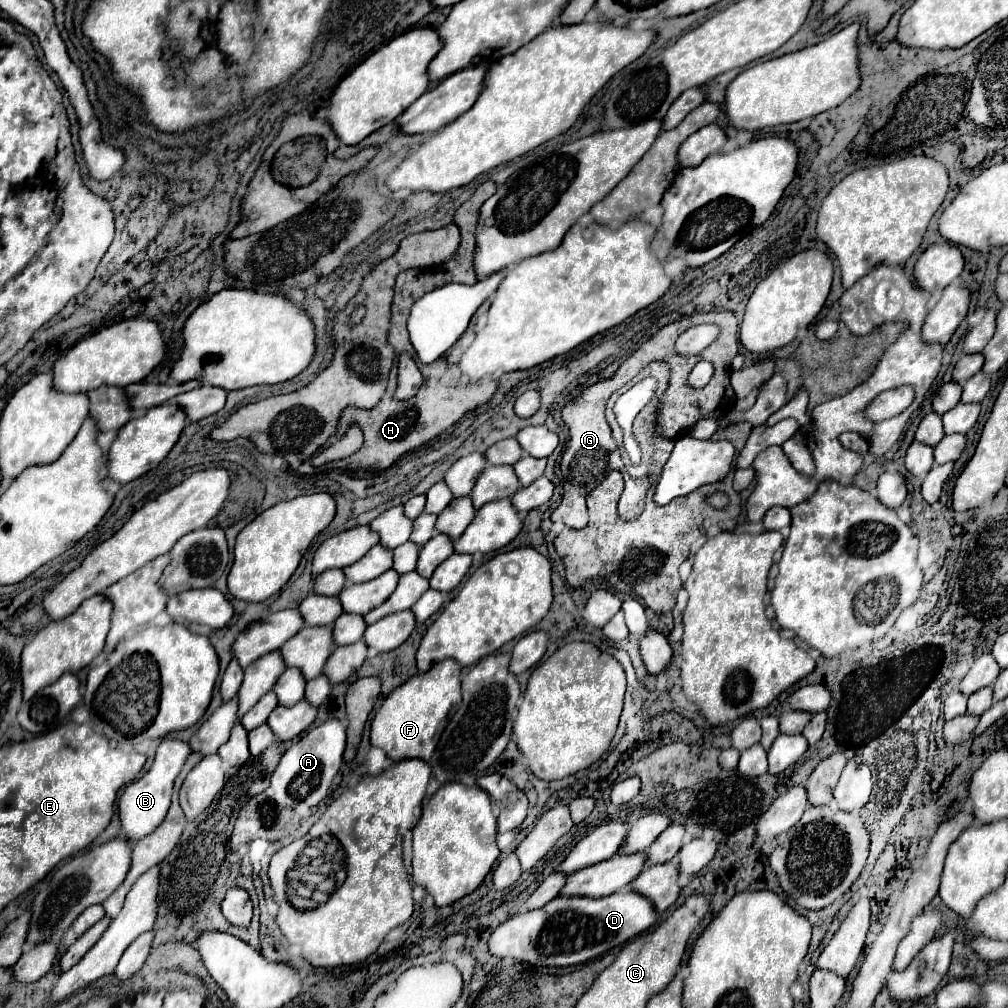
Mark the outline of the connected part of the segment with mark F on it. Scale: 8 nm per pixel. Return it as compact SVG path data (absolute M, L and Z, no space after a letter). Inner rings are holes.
M447 658L435 664L429 672L411 676L405 684L395 688L371 720L371 744L385 750L393 760L421 758L431 760L435 750L435 734L439 724L461 704L461 666L459 662Z

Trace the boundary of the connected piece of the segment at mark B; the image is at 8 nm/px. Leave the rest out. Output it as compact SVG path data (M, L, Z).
M163 740L157 748L157 756L153 766L145 776L125 786L121 798L119 798L119 820L121 820L121 834L131 842L139 842L139 838L145 838L151 834L165 818L171 802L173 792L173 780L181 772L187 756L191 754L191 748L187 748L187 742L181 740Z

